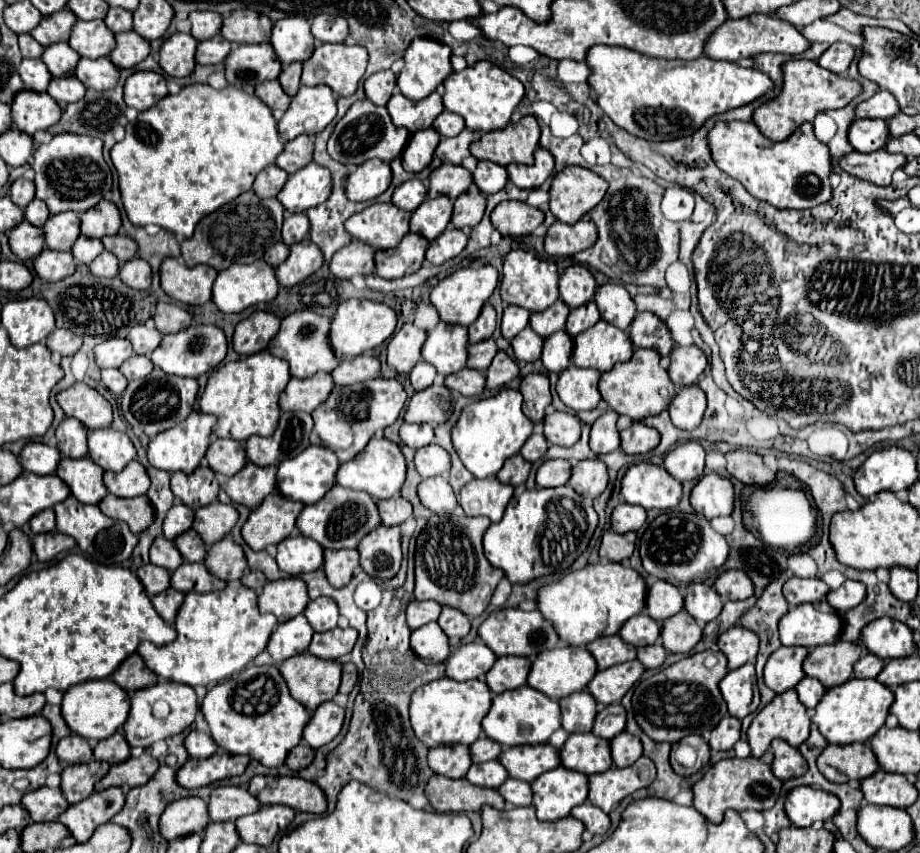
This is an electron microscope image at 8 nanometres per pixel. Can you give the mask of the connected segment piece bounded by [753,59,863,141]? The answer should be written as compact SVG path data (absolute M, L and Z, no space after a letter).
M809 59L785 63L783 73L785 73L785 85L783 85L781 95L777 99L761 105L753 117L759 131L771 141L787 139L799 125L813 121L817 113L823 113L829 109L841 109L841 107L849 105L863 91L863 87L857 81L853 81L849 77L839 77L837 73L831 73Z

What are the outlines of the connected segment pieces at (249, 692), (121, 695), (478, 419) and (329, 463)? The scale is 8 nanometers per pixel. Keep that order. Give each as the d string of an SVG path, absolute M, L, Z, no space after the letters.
M249 665L245 671L235 673L229 681L217 683L209 689L207 697L201 701L201 713L205 717L205 723L209 727L209 733L213 741L223 747L225 751L233 755L251 755L265 767L281 767L285 763L287 753L291 747L295 747L301 741L301 733L309 721L307 709L303 709L301 703L297 703L287 689L285 679L281 677L277 667L255 667Z
M97 679L97 681L83 681L75 687L69 687L63 693L61 703L61 715L69 729L87 741L101 741L111 737L115 731L119 731L129 715L129 697L121 687L115 687L111 679Z
M503 387L503 389L499 389L497 395L473 401L471 405L467 405L461 411L461 415L451 431L451 441L453 441L453 447L455 447L461 463L477 479L497 475L497 471L503 467L503 463L509 457L517 455L519 449L523 447L523 443L527 441L527 437L533 433L533 421L523 415L521 403L523 403L523 397L517 389Z
M309 445L299 455L279 463L279 467L277 467L277 491L287 499L295 499L295 501L301 501L305 505L315 503L335 485L337 469L339 469L339 459L335 459L335 453L331 449L319 447L319 445Z

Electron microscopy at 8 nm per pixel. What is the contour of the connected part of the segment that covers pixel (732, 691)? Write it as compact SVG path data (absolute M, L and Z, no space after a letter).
M753 663L733 669L721 679L719 689L733 717L743 719L745 715L753 713L759 707L759 695L755 691L755 681L757 677L755 677Z

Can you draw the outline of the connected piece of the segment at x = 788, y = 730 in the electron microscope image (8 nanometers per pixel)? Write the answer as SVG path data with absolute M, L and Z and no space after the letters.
M789 689L765 705L747 729L751 755L761 757L775 737L785 739L791 747L799 747L809 737L809 715L797 699L795 689Z

